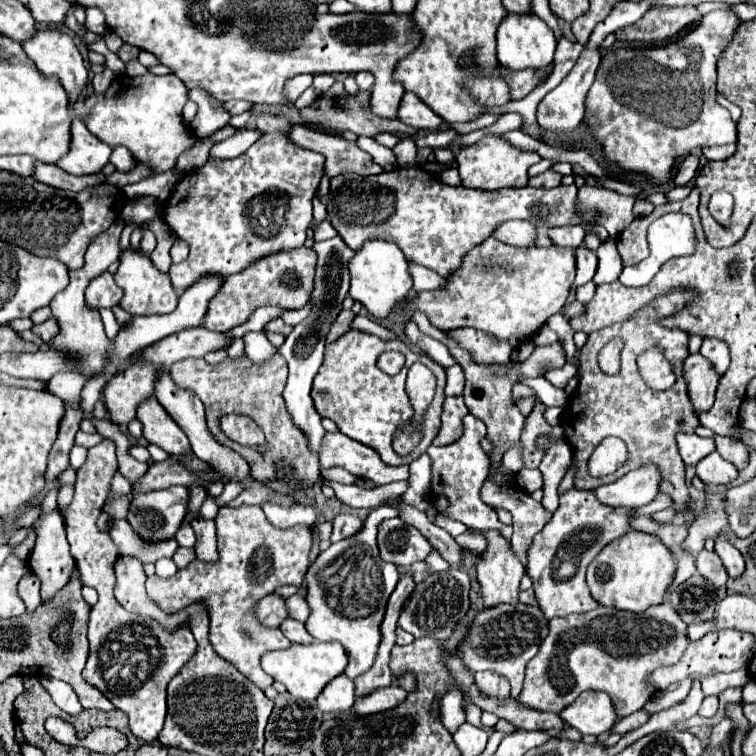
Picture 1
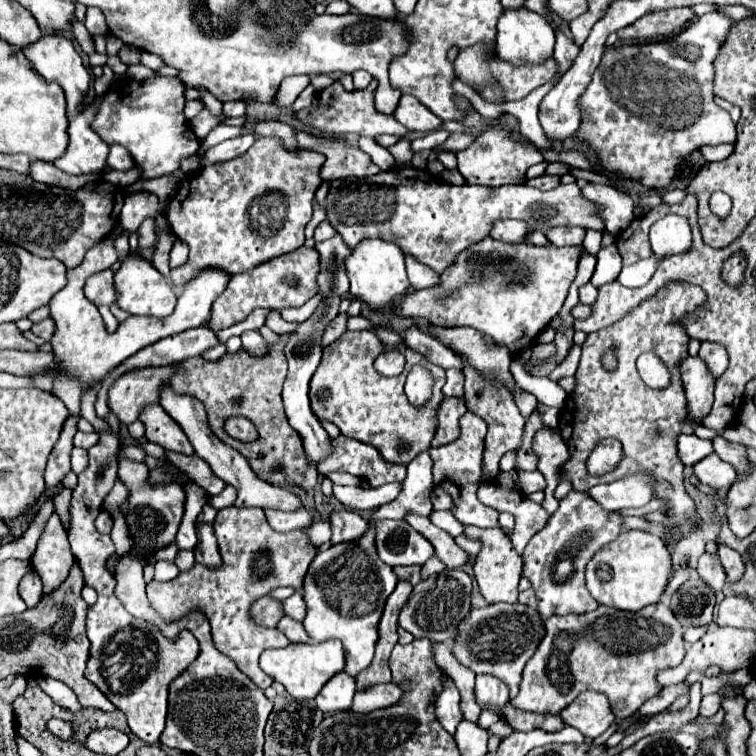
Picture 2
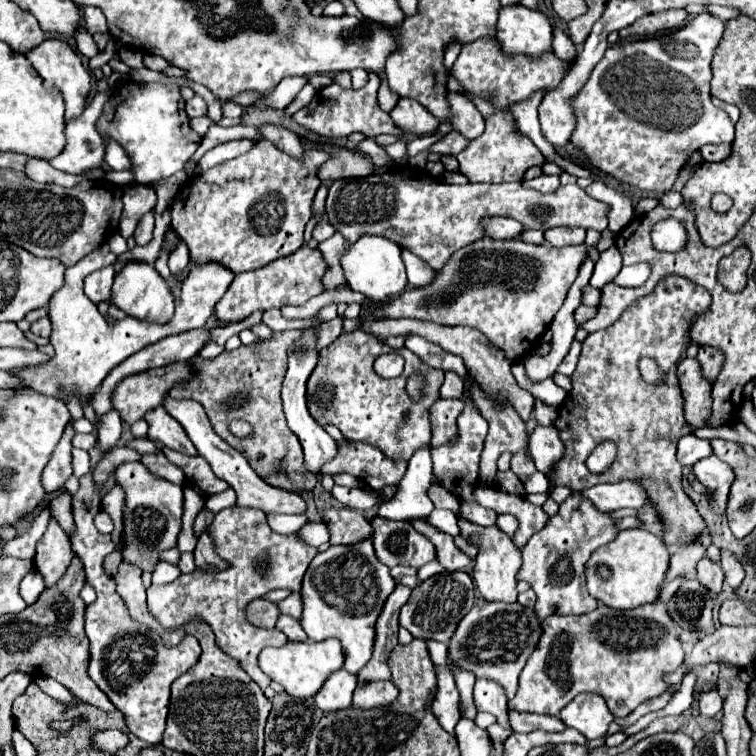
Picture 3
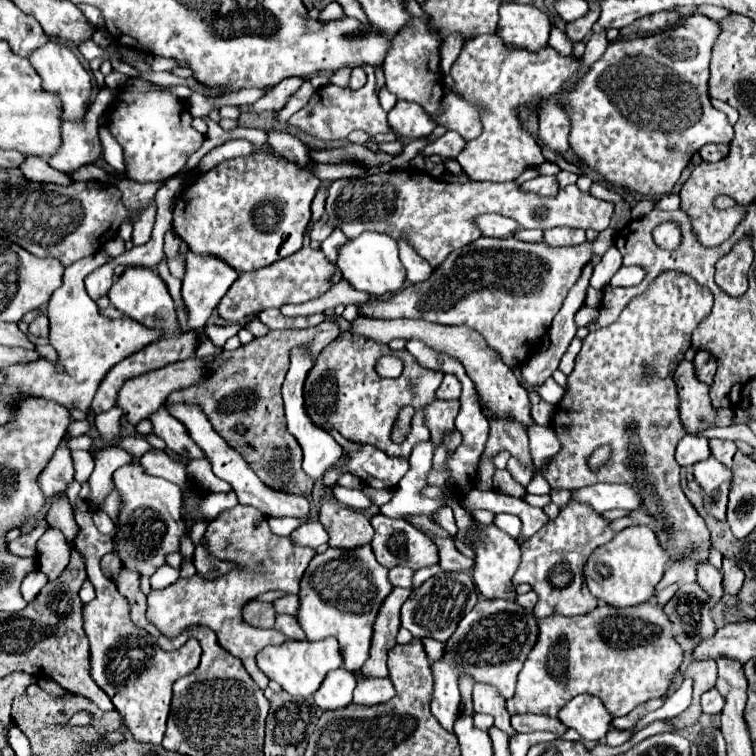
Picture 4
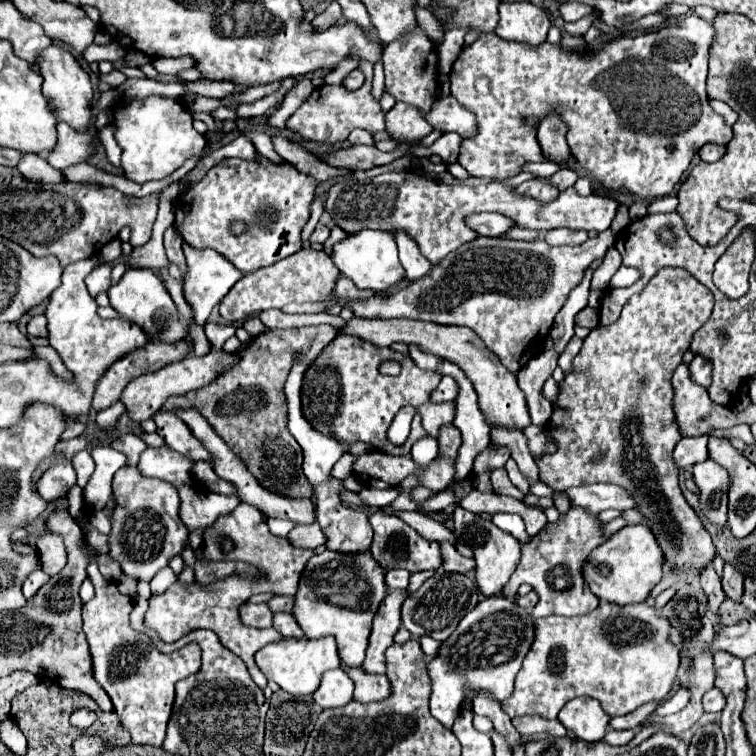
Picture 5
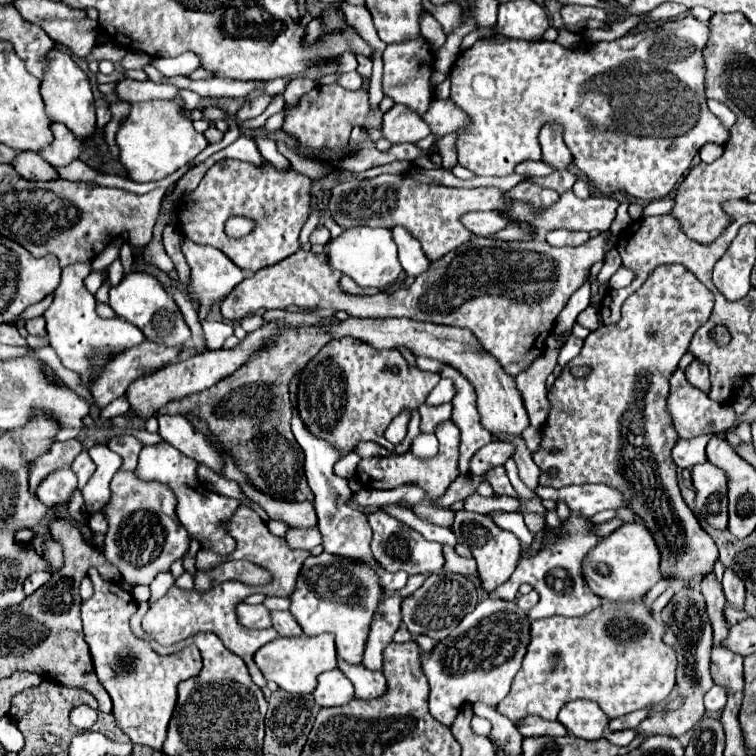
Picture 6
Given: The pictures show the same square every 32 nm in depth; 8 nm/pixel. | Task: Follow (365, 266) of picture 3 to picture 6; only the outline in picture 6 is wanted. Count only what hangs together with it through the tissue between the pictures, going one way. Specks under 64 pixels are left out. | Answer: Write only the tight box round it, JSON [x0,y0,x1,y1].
[326,228,402,290]

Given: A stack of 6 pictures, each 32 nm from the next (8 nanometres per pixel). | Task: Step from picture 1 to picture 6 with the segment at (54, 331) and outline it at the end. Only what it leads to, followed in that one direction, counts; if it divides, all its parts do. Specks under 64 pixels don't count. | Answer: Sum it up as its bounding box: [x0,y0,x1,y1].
[26,316,46,336]

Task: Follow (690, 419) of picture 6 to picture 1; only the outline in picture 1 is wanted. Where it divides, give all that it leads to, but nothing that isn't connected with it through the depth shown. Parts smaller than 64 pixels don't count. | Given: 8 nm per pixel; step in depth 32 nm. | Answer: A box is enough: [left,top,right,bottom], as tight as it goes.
[684,352,720,412]

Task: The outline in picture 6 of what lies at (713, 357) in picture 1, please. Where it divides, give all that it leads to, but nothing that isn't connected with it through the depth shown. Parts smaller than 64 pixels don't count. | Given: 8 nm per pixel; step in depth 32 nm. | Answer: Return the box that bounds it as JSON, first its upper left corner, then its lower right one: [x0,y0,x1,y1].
[688,358,710,392]

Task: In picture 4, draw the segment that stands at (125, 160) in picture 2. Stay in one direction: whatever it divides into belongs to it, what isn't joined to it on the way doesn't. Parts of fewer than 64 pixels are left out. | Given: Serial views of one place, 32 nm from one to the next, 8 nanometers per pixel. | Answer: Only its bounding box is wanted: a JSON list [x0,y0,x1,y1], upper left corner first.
[100,130,125,172]

